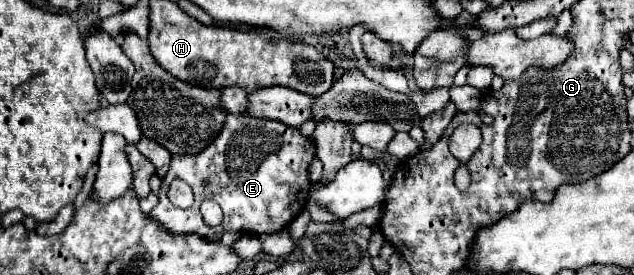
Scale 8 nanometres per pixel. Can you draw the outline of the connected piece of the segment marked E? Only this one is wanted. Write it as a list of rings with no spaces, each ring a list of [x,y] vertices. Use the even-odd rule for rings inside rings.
[[[229,114],[225,118],[225,124],[217,136],[217,140],[213,140],[213,144],[209,144],[205,150],[201,150],[199,154],[193,156],[177,156],[173,154],[171,166],[161,182],[161,194],[159,194],[159,204],[151,210],[149,218],[153,222],[159,224],[159,228],[163,228],[169,234],[199,234],[203,240],[221,240],[221,236],[225,232],[243,232],[249,236],[255,234],[273,234],[279,232],[283,228],[289,226],[289,222],[305,208],[307,198],[309,198],[309,188],[311,188],[311,180],[309,180],[309,164],[311,160],[317,156],[317,146],[311,138],[303,136],[299,132],[299,128],[289,128],[283,122],[277,120],[263,120],[263,118],[255,118],[249,114]],[[179,178],[183,182],[187,182],[193,188],[195,194],[195,204],[187,210],[175,208],[173,204],[169,204],[167,198],[167,188],[169,184]],[[203,198],[211,198],[215,200],[221,208],[223,208],[223,222],[219,226],[207,226],[201,218],[199,206],[203,202]]]

